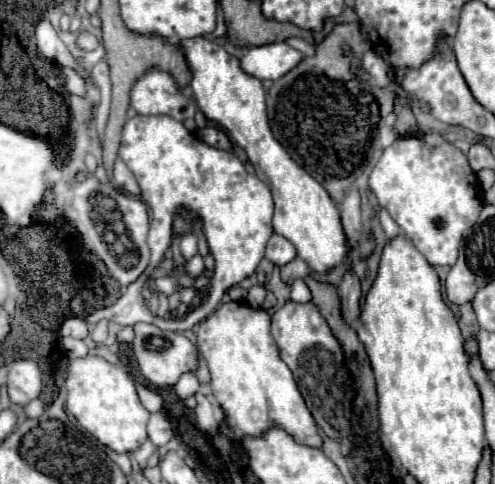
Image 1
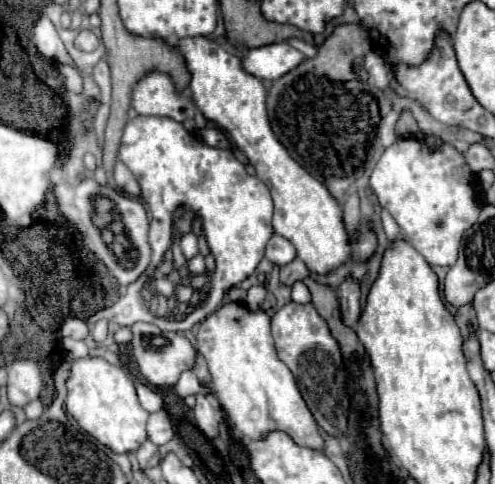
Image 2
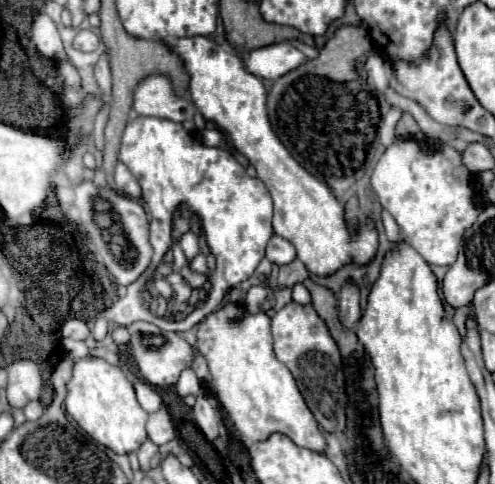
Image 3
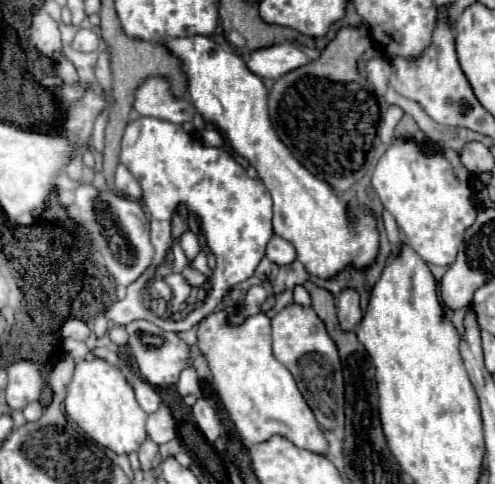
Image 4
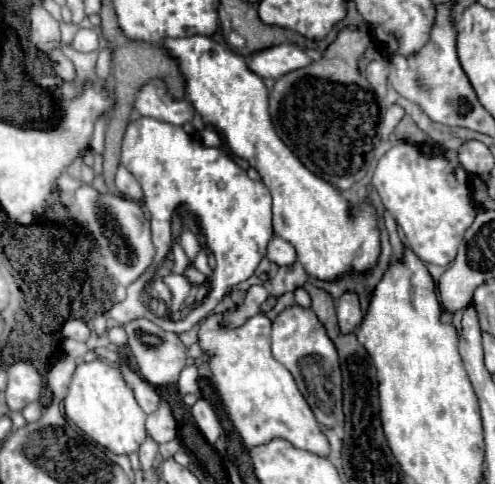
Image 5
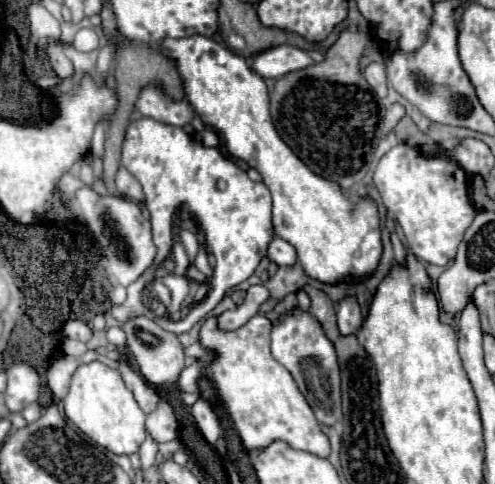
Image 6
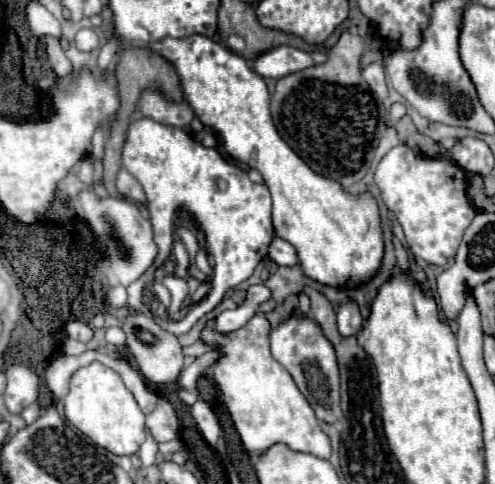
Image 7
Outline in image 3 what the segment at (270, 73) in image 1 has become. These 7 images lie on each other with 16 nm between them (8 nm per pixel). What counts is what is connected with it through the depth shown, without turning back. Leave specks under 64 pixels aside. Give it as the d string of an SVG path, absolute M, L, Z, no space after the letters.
M280 42L280 44L252 50L244 60L246 68L254 76L268 78L268 80L276 80L306 62L308 58L298 48L294 48L290 42Z

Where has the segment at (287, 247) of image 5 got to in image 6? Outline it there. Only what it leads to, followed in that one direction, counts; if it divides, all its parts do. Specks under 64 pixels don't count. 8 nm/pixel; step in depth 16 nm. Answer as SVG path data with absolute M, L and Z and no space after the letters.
M278 236L268 246L268 260L276 262L278 266L294 266L298 262L294 246Z

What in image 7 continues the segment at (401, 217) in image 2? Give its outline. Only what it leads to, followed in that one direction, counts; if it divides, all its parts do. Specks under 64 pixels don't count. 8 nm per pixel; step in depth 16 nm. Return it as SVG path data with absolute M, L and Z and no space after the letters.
M400 144L400 146L392 148L380 160L380 164L376 168L376 174L374 174L374 180L380 188L384 204L400 220L400 224L404 228L404 234L406 234L408 250L416 258L422 258L430 264L446 264L448 258L456 256L456 250L458 250L460 240L464 236L464 230L468 228L468 224L476 216L476 210L474 210L472 202L466 196L464 170L456 162L452 162L450 158L424 158L424 156L418 156L416 152L412 152L406 144Z

